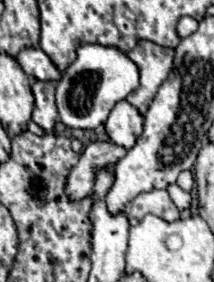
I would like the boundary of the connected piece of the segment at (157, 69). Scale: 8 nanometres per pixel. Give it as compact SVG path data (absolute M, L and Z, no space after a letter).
M140 40L134 50L126 54L140 72L140 86L126 96L126 100L140 112L146 114L148 106L152 104L156 90L162 86L162 82L168 78L172 70L174 50L162 48L158 44L152 44L150 40Z

